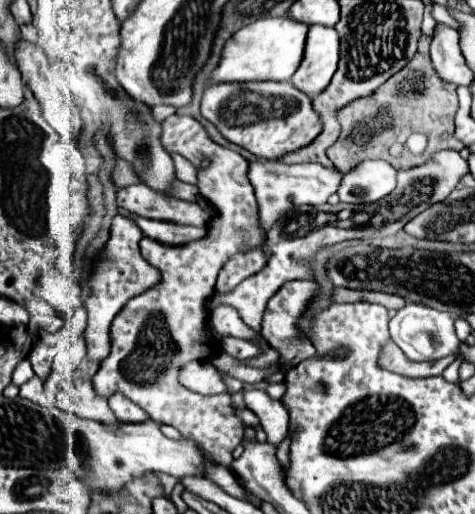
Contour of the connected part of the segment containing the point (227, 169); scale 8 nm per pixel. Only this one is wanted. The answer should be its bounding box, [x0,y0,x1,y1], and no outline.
[94,114,262,468]

